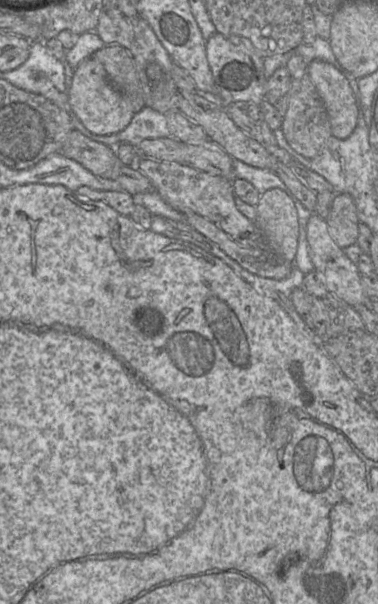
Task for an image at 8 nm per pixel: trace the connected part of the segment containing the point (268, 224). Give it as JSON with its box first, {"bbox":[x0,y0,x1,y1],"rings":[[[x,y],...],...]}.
{"bbox":[255,188,299,262],"rings":[[[273,188],[260,195],[255,206],[255,224],[271,250],[293,262],[297,252],[299,224],[292,199],[281,189]]]}

